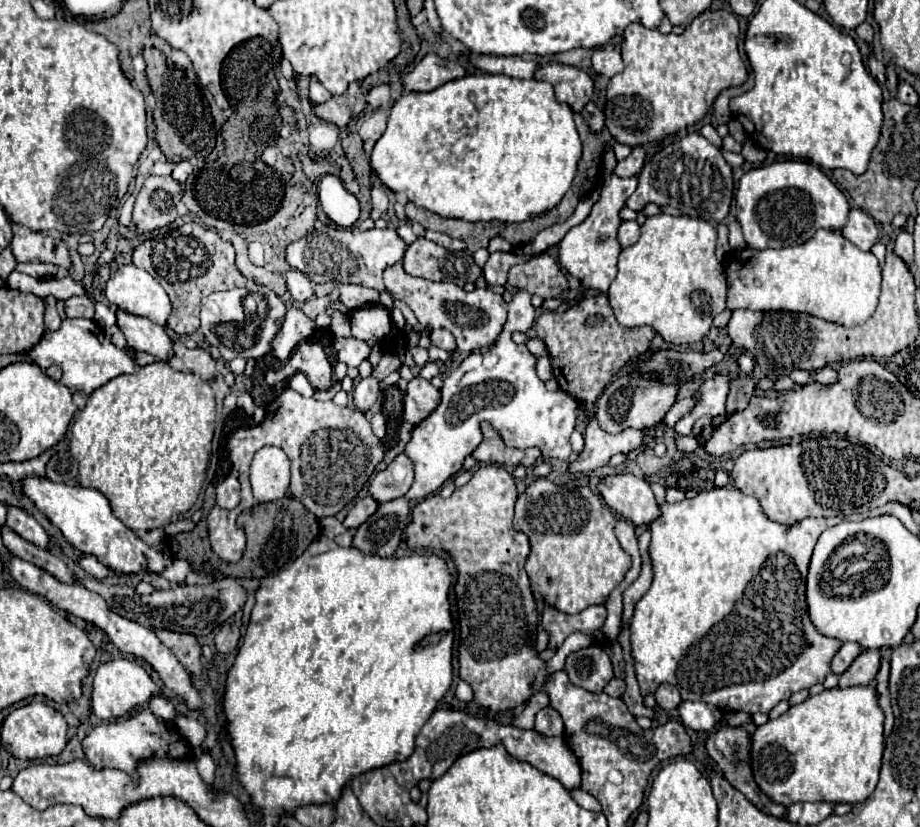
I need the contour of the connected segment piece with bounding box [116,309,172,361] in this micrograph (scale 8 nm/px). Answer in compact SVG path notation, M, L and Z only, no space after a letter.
M116 309L116 325L124 333L128 347L132 347L134 351L150 353L160 361L166 361L172 355L172 341L166 329L154 325L150 319Z

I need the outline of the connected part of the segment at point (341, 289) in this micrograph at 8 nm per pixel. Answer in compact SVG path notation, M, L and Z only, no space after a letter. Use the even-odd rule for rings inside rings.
M336 285L336 291L340 293L340 301L348 311L354 311L358 307L364 307L368 303L378 303L378 291L368 289L362 285Z

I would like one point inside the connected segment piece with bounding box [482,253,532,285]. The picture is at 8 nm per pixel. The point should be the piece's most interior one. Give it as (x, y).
(497, 267)

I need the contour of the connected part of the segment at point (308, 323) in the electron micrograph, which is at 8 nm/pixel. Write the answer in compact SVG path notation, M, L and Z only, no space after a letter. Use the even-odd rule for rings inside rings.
M290 307L286 311L282 331L274 339L272 355L274 357L284 357L284 361L286 361L290 357L290 351L294 349L294 345L298 345L300 341L312 337L314 331L316 331L316 323L312 319L308 319L300 309Z

